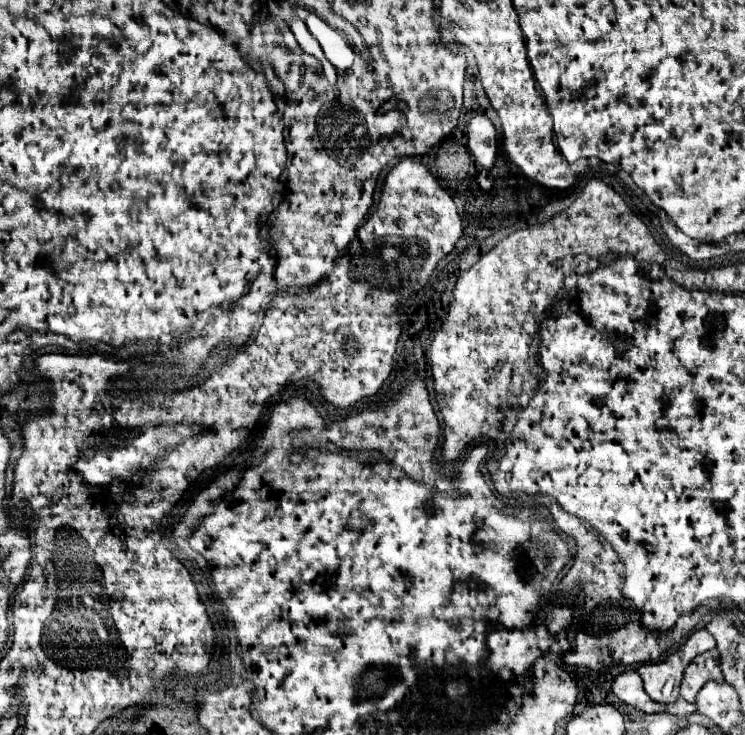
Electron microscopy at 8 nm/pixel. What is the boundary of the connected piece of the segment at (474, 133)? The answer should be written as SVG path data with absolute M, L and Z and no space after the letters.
M479 114L471 118L467 126L467 148L475 156L475 160L487 170L494 165L498 142L497 130L487 116Z

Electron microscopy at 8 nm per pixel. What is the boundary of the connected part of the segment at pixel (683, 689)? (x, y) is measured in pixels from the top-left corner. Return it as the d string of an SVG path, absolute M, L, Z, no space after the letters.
M713 648L709 652L703 652L699 656L695 656L695 660L691 660L691 664L687 666L687 672L683 674L683 684L679 686L681 696L687 702L693 702L697 692L703 688L703 684L707 680L723 680L721 676L721 668L719 668L719 652Z

